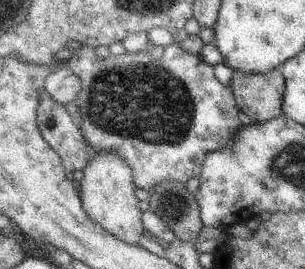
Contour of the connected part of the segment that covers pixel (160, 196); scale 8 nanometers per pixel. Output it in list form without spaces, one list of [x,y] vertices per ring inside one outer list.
[[[161,181],[148,192],[151,211],[171,229],[181,241],[191,241],[204,226],[199,215],[195,192],[188,192],[185,183]]]

